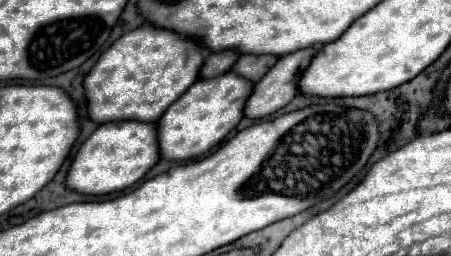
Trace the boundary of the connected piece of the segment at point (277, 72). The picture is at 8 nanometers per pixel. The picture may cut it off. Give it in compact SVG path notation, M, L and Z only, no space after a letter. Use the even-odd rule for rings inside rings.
M314 48L282 56L274 68L270 68L270 72L254 86L244 104L244 116L256 120L284 108L296 96L300 74L310 64L312 56Z

